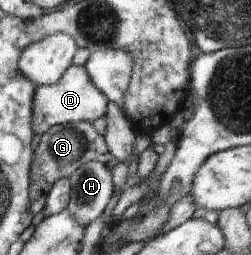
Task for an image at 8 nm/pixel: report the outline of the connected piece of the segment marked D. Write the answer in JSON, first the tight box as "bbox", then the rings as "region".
{"bbox":[31,64,108,135],"region":[[[71,64],[57,83],[36,88],[31,121],[33,133],[44,135],[50,127],[66,123],[90,122],[93,124],[95,120],[106,117],[108,105],[108,99],[90,80],[86,67]]]}

